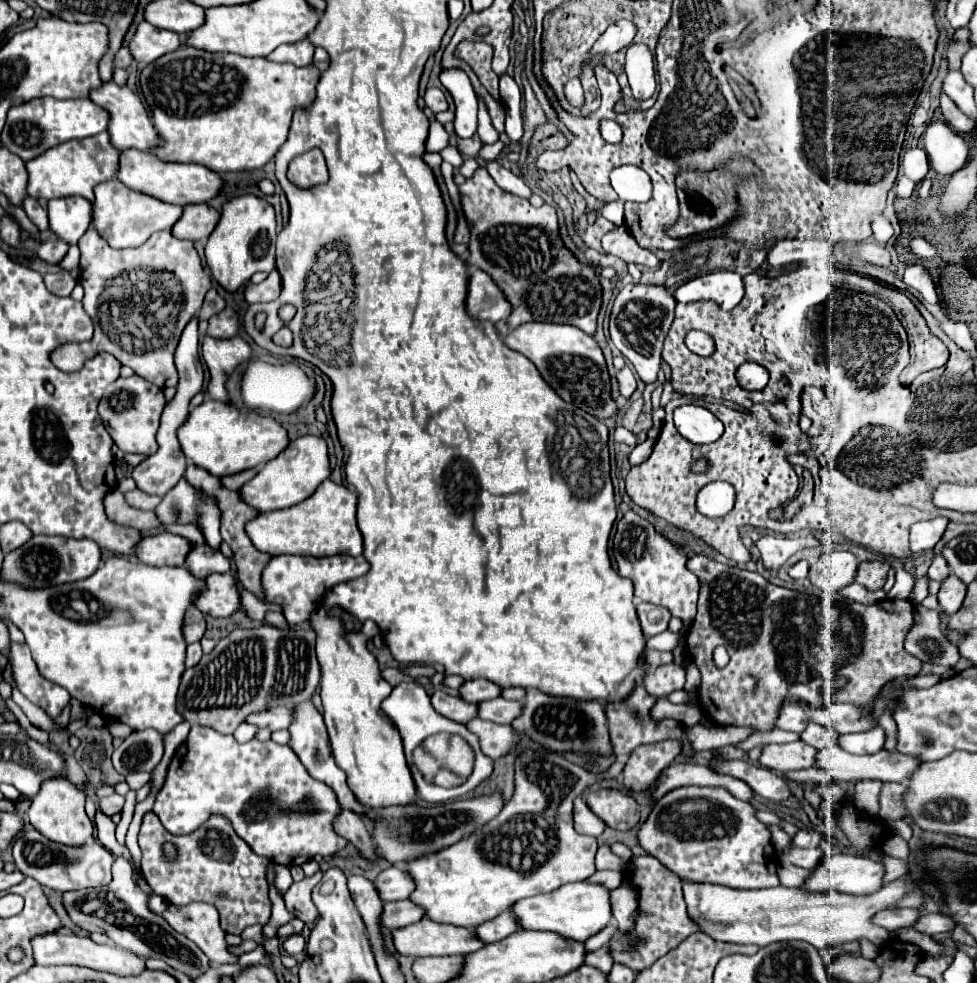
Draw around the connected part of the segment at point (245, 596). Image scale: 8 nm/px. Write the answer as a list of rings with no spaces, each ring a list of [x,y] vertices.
[[[240,589],[240,593],[242,593],[242,609],[244,609],[244,611],[254,619],[254,621],[262,621],[266,611],[281,610],[279,605],[260,601],[258,597],[254,597],[254,595],[252,595],[250,591],[246,591],[246,589]]]

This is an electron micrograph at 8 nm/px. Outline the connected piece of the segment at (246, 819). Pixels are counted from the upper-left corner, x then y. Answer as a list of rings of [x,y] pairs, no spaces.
[[[192,725],[188,739],[176,749],[168,767],[168,777],[156,795],[152,811],[172,835],[188,835],[204,825],[212,815],[224,815],[256,855],[268,857],[272,863],[286,867],[304,865],[314,855],[334,855],[348,845],[344,837],[334,833],[332,825],[340,813],[336,793],[326,783],[314,781],[288,745],[278,745],[274,741],[262,743],[258,739],[242,745],[232,735],[222,735],[202,725]]]

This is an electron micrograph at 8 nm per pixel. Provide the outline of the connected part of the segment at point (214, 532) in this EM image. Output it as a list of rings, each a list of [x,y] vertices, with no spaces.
[[[182,479],[156,507],[156,515],[162,523],[178,523],[178,521],[198,521],[202,525],[202,533],[206,533],[206,543],[210,547],[220,547],[220,521],[218,521],[218,507],[214,501],[198,493],[196,489],[188,489],[186,479]]]

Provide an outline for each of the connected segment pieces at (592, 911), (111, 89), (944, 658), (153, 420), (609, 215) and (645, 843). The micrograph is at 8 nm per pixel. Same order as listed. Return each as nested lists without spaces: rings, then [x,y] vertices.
[[[590,881],[566,883],[556,891],[518,901],[518,905],[514,905],[512,911],[520,917],[522,929],[554,931],[554,933],[562,933],[562,937],[574,937],[576,941],[586,941],[588,937],[604,929],[612,919],[610,889]]]
[[[104,83],[102,87],[98,87],[94,93],[90,93],[90,99],[96,105],[104,105],[104,109],[110,111],[112,121],[110,121],[110,135],[114,141],[114,147],[122,149],[138,149],[138,151],[150,151],[156,149],[158,145],[162,145],[162,137],[158,137],[158,131],[154,127],[152,121],[152,113],[146,107],[146,103],[128,87],[118,87],[116,83]]]
[[[916,605],[914,625],[906,635],[904,649],[910,655],[918,657],[920,661],[934,663],[934,665],[954,667],[956,661],[960,659],[958,647],[950,643],[950,639],[944,635],[940,627],[940,613],[928,611],[922,605]]]
[[[132,375],[128,379],[118,377],[114,383],[106,387],[106,393],[98,405],[98,413],[114,439],[114,443],[124,451],[124,453],[144,453],[152,455],[158,449],[156,443],[156,431],[160,423],[160,413],[166,405],[164,393],[160,387],[152,385],[150,381]]]
[[[618,199],[618,201],[612,201],[612,203],[604,203],[600,209],[588,213],[590,219],[596,219],[596,215],[602,215],[604,219],[612,221],[614,225],[624,225],[624,201]]]
[[[680,787],[666,793],[658,805],[654,805],[648,821],[638,831],[640,845],[670,871],[678,873],[680,879],[688,881],[708,881],[734,889],[766,889],[778,887],[778,861],[774,857],[770,829],[756,819],[756,807],[748,801],[732,797],[722,787]]]

